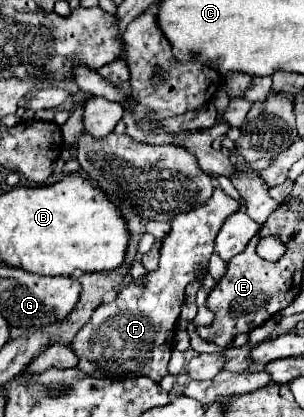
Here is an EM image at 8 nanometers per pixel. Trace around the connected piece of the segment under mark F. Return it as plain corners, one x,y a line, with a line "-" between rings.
217,185
207,203
177,215
171,221
171,233
161,245
159,269
131,281
131,285
117,295
117,301
97,307
93,319
77,333
77,339
73,339
71,347
81,359
77,367
101,379
147,375
153,381
161,381
169,373
167,363
173,351
179,311
185,301
185,287
207,269
223,221
241,207
239,199
233,199

